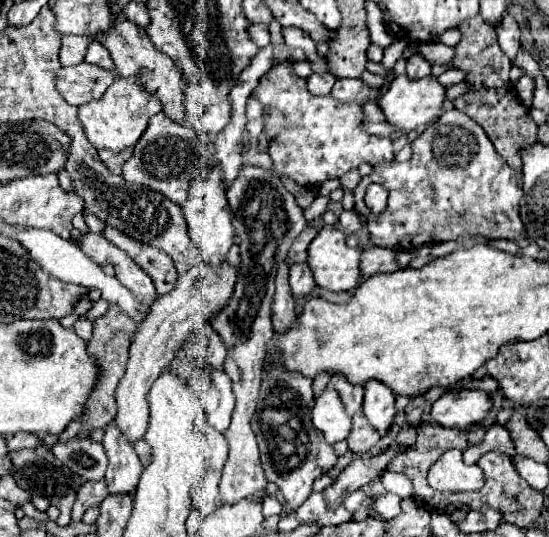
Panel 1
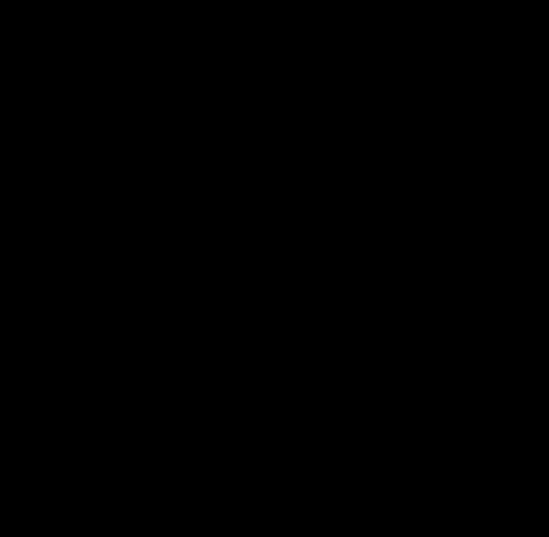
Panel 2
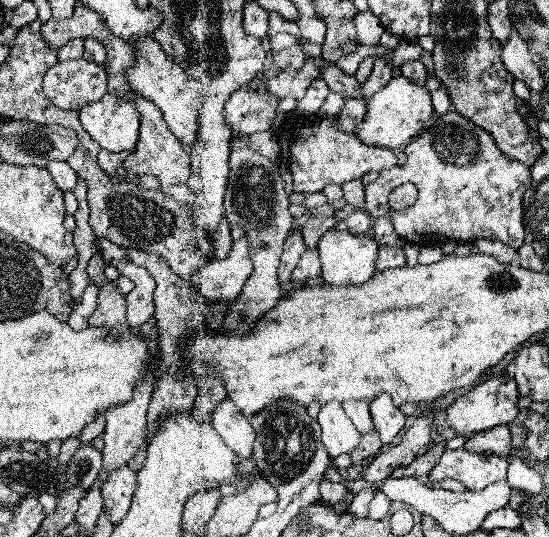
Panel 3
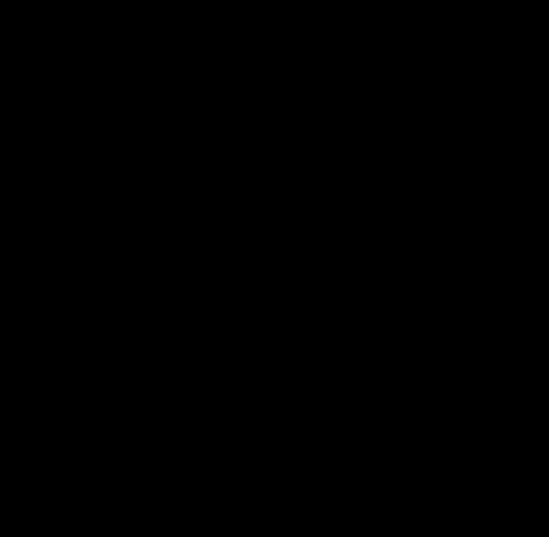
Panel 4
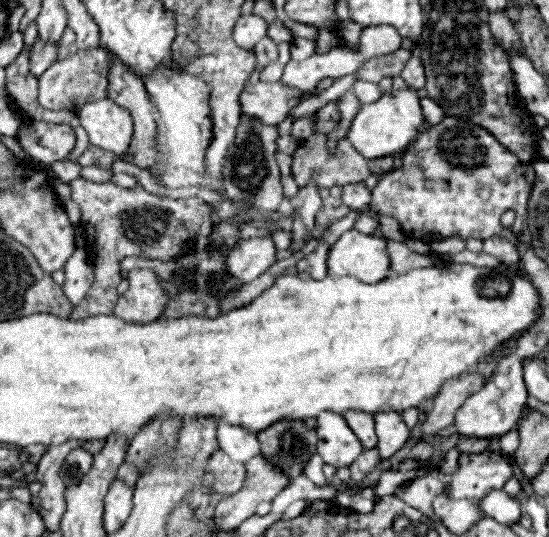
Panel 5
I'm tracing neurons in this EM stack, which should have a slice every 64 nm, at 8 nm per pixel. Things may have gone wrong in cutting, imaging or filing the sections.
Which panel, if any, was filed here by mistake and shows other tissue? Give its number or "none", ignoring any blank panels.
none

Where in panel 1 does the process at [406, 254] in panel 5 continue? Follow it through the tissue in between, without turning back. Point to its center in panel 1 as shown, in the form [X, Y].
[374, 260]

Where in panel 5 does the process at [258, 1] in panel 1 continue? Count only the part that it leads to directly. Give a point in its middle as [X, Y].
[250, 29]

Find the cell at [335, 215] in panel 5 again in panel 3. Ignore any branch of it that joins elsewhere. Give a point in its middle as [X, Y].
[317, 226]

